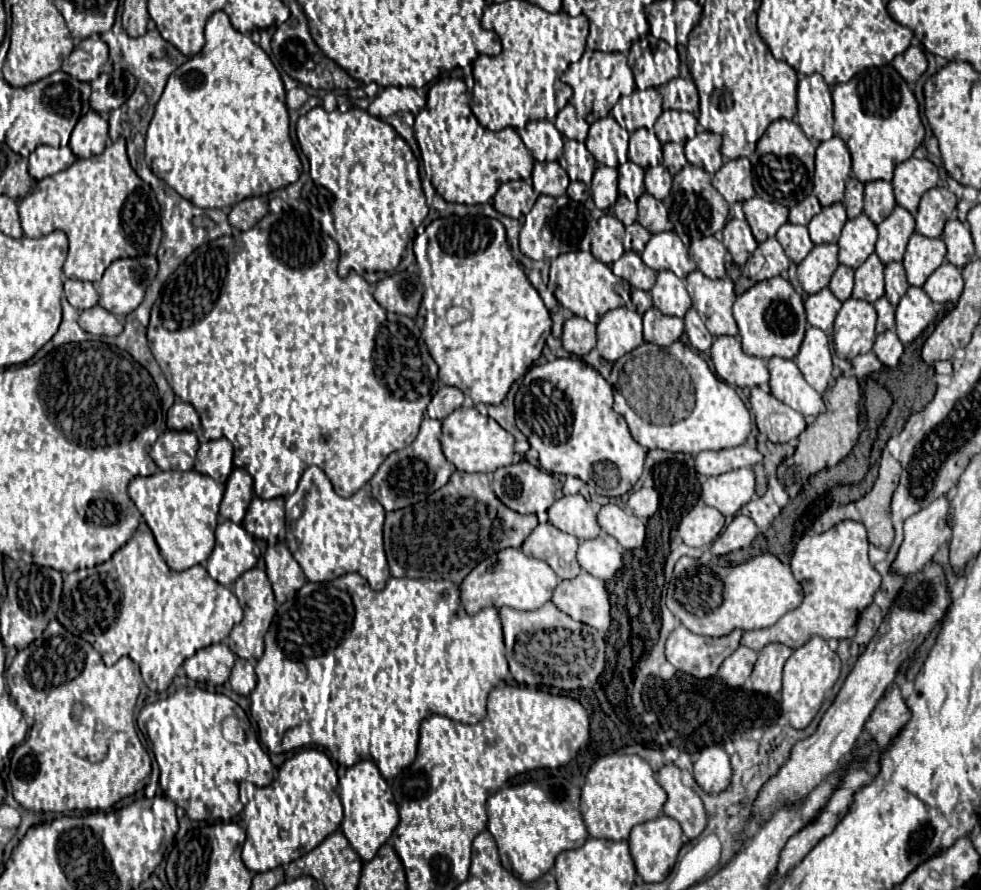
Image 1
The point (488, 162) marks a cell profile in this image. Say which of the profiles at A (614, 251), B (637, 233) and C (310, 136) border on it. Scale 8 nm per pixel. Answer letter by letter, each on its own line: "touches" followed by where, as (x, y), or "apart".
A: apart
B: apart
C: touches (420, 166)

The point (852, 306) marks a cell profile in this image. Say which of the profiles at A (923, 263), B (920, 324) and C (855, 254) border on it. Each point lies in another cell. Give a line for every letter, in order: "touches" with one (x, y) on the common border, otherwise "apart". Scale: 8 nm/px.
A: apart
B: apart
C: apart

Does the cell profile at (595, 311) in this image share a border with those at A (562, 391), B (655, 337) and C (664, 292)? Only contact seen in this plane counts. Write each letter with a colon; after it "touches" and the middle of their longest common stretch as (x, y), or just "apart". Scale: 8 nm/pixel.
A: apart
B: apart
C: apart

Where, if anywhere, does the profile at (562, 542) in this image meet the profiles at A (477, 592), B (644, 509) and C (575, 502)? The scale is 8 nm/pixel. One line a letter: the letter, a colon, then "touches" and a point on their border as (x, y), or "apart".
A: touches (543, 560)
B: apart
C: touches (560, 529)

